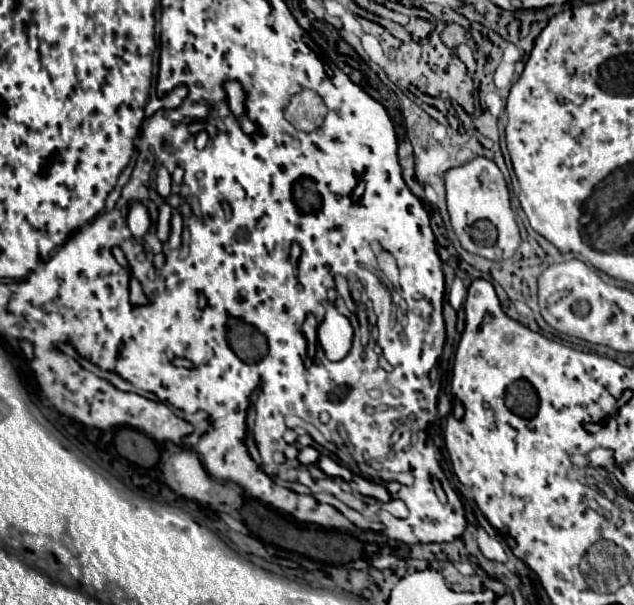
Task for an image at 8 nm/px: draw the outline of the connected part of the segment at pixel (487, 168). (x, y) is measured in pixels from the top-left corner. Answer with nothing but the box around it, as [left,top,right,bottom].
[444,158,521,260]

